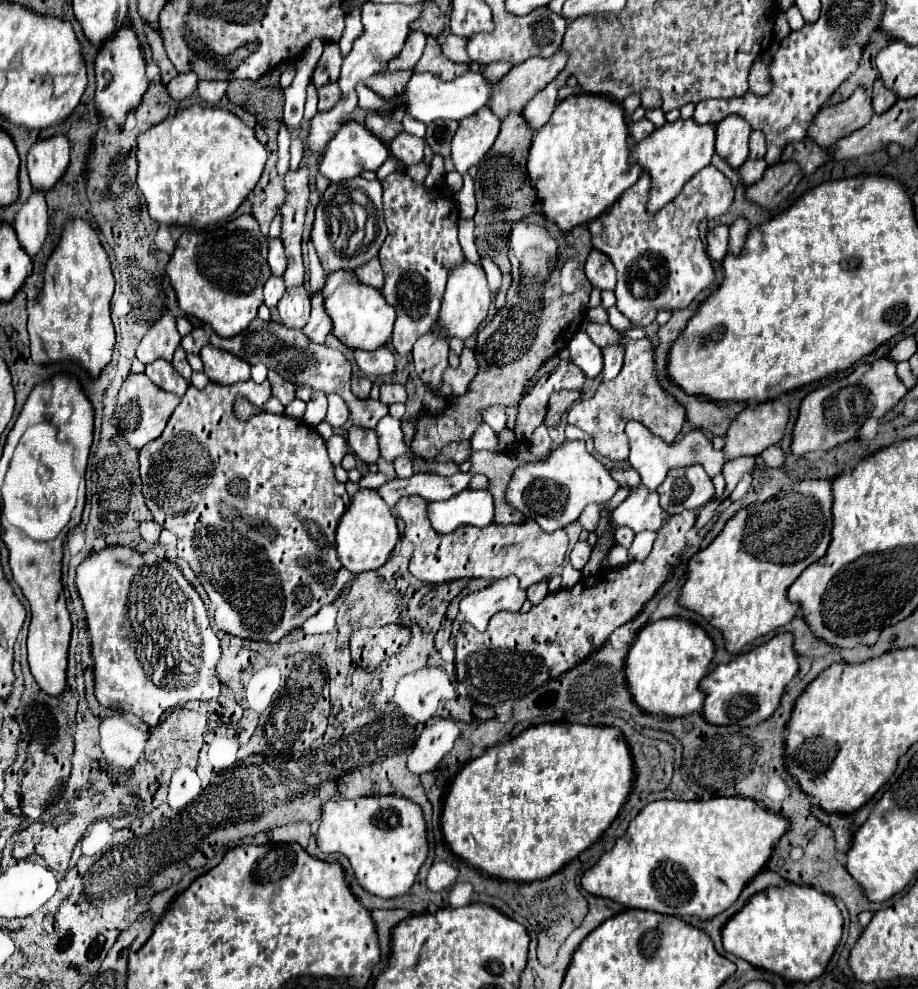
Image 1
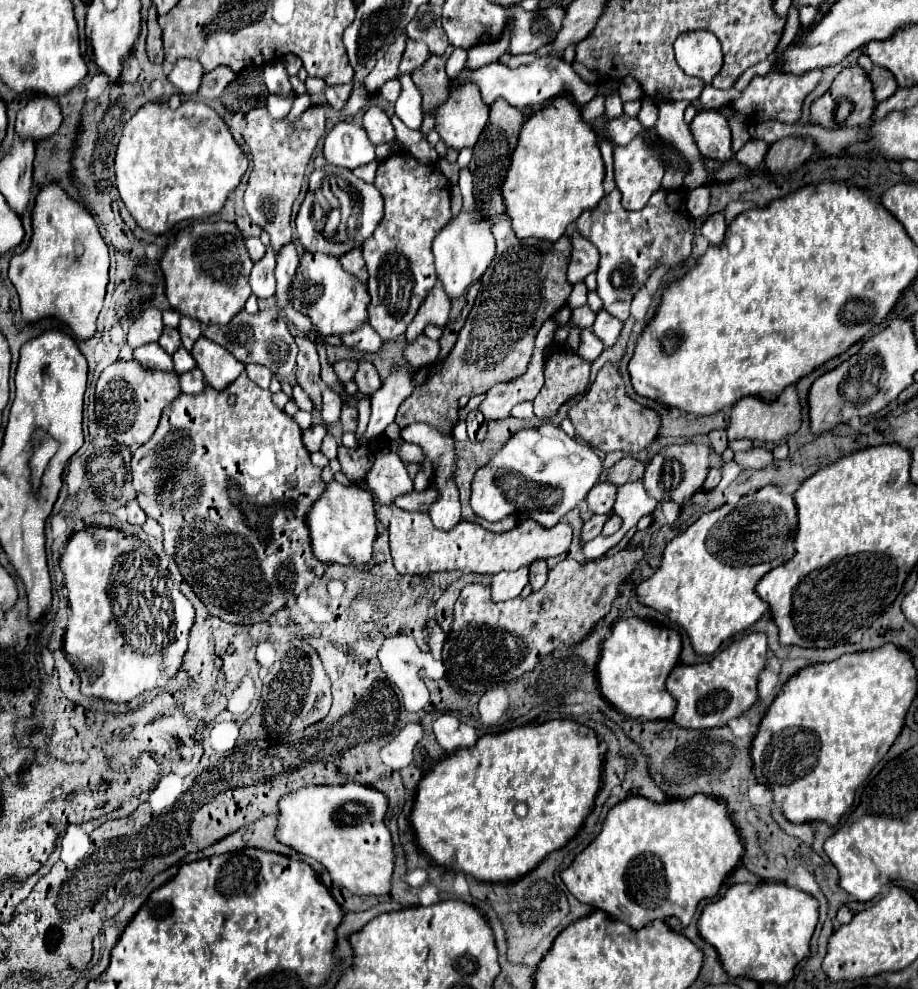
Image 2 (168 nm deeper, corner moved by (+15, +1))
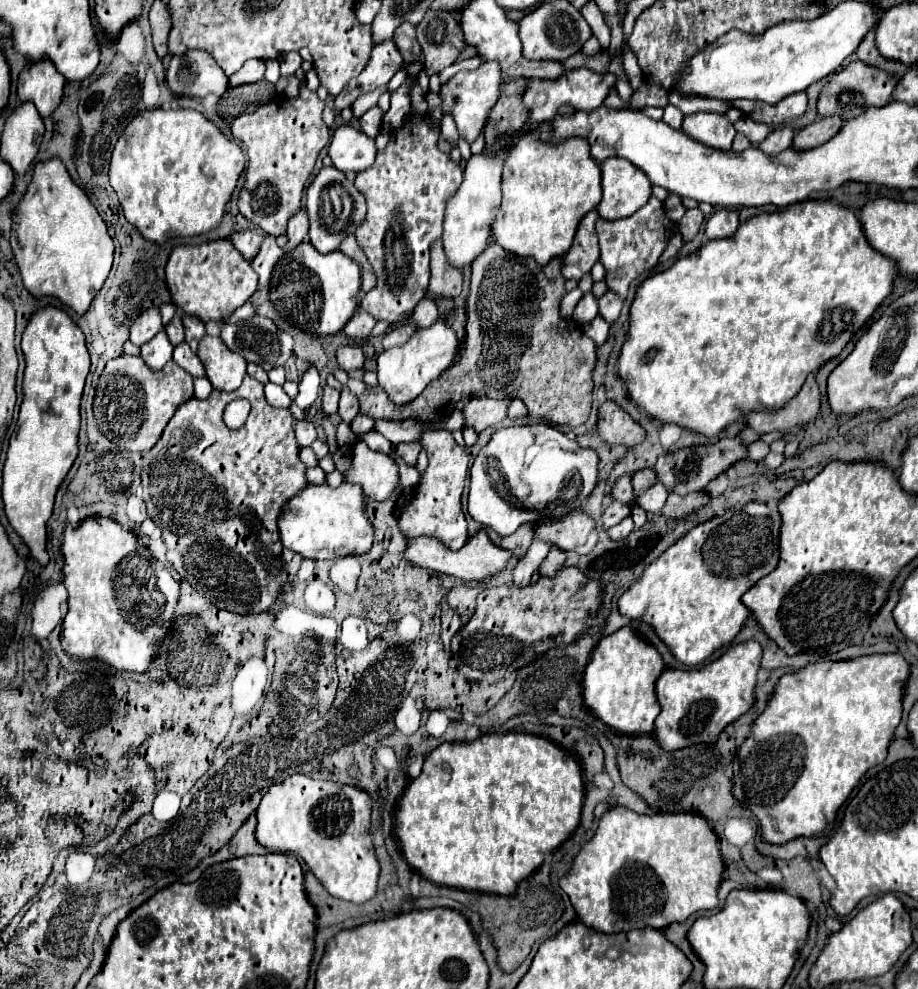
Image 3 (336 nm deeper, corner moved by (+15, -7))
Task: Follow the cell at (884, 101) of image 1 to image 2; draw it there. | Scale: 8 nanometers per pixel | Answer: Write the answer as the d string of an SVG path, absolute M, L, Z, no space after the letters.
M862 54L858 58L858 64L868 72L872 84L874 84L874 94L876 94L876 102L884 102L886 98L890 98L898 86L896 86L896 78L892 78L892 74L888 74L888 70L884 70L882 66L876 66L868 54Z

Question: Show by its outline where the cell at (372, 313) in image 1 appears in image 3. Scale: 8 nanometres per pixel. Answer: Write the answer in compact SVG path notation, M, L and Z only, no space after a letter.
M302 242L292 254L280 258L270 282L270 300L278 314L298 330L320 336L338 334L358 310L360 282L358 264L340 250L324 256L310 242Z

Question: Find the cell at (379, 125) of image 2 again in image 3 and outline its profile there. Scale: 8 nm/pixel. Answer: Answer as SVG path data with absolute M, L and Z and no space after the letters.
M376 106L372 110L368 110L362 118L360 118L360 124L362 124L362 132L366 132L368 138L376 138L380 134L380 126L382 126L382 118L384 118L384 112Z

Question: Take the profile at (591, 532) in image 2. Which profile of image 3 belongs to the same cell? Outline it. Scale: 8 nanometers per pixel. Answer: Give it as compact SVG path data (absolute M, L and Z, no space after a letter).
M612 502L612 504L606 508L606 512L602 514L602 528L608 530L610 526L616 526L616 524L622 522L626 516L630 516L630 512L632 512L632 504L620 506L618 502Z

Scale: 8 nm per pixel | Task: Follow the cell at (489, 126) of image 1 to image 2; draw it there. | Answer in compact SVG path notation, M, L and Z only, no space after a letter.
M460 86L436 110L436 130L448 148L474 146L488 122L488 106L476 86Z

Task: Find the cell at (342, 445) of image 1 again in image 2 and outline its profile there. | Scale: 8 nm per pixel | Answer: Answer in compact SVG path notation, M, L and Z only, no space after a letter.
M316 424L316 426L310 426L304 430L304 446L310 450L310 452L318 452L320 446L322 446L322 438L326 436L326 426L324 424Z

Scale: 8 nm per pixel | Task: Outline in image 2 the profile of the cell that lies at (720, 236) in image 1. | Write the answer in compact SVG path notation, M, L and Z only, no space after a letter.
M716 212L712 216L708 216L708 220L702 224L702 236L708 238L710 244L722 244L724 234L726 234L726 218L724 212Z

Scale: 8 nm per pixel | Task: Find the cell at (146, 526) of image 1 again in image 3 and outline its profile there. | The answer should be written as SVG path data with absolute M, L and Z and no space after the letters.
M132 496L132 498L130 498L130 504L128 504L128 518L130 518L132 522L136 522L136 524L146 518L144 506L142 506L142 502L140 502L138 496Z

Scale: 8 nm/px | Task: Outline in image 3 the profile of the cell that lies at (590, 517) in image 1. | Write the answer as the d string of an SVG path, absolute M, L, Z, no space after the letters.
M624 474L624 476L620 476L620 478L616 480L616 484L614 484L612 490L610 490L612 500L618 500L618 502L622 502L622 504L632 502L634 492L632 492L632 486L630 486L630 476L632 476L632 474Z

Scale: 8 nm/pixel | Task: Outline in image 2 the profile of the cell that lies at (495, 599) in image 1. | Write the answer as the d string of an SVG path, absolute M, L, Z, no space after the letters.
M528 566L516 572L500 572L492 576L492 598L494 602L504 602L520 596L522 588L528 584Z

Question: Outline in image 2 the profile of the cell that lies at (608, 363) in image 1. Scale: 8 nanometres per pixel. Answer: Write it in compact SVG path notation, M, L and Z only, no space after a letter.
M600 310L596 314L596 322L592 326L592 330L596 332L596 336L604 342L604 346L612 346L622 330L622 322L618 318L614 318L612 314L606 314L604 310Z

